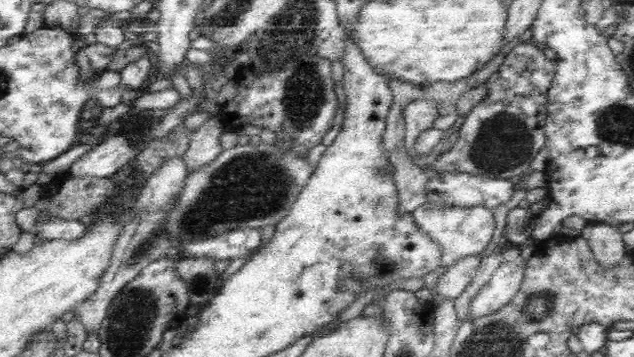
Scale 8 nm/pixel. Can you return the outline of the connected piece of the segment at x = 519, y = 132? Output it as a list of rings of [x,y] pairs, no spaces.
[[[520,42],[514,47],[498,68],[488,78],[492,92],[484,100],[475,104],[468,112],[460,128],[460,138],[448,152],[438,155],[429,167],[430,172],[444,180],[446,176],[467,174],[474,178],[510,179],[523,176],[532,166],[532,160],[538,151],[545,146],[545,118],[547,115],[548,89],[555,76],[555,64],[546,58],[543,51],[533,43]]]

